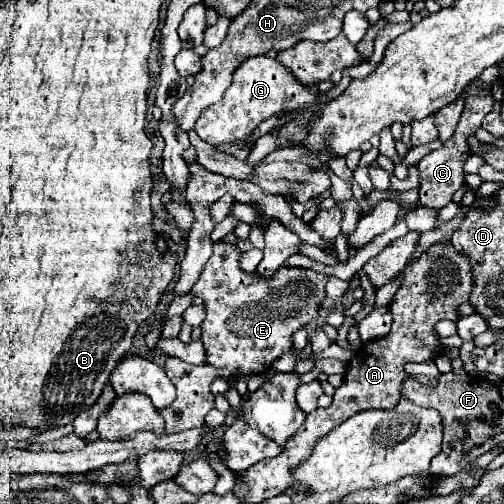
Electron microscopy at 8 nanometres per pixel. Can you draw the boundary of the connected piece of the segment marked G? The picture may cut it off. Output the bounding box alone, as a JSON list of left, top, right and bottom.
[194,56,316,146]

